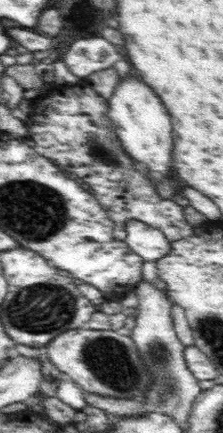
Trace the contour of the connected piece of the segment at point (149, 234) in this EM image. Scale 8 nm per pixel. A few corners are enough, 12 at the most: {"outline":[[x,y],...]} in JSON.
{"outline":[[126,221],[125,242],[144,261],[156,263],[172,246],[160,230]]}

